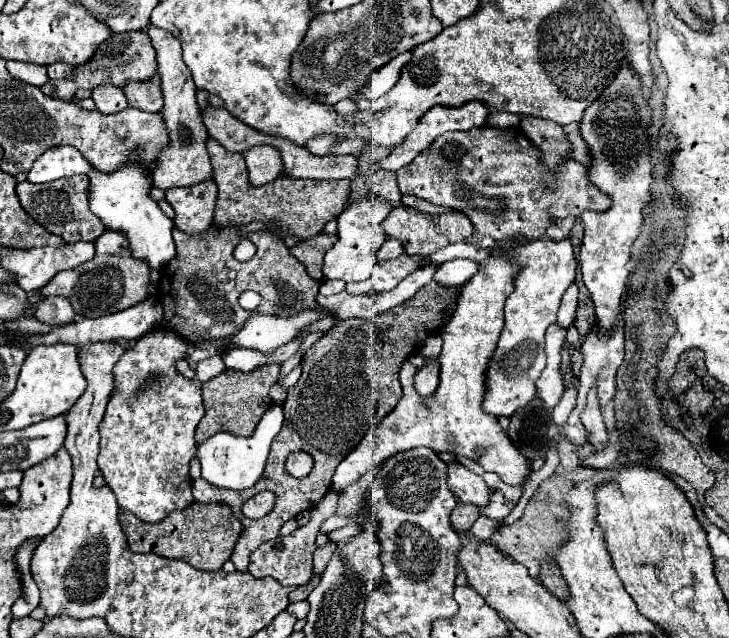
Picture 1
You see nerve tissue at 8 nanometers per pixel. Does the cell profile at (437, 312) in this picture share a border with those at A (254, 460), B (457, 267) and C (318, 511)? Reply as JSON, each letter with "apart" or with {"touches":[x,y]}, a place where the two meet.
{"A":{"touches":[251,486]},"B":{"touches":[445,285]},"C":{"touches":[256,548]}}

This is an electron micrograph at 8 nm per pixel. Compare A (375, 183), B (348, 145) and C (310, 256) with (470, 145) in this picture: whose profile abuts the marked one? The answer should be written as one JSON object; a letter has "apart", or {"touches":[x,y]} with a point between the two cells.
{"A":{"touches":[397,184]},"B":"apart","C":"apart"}

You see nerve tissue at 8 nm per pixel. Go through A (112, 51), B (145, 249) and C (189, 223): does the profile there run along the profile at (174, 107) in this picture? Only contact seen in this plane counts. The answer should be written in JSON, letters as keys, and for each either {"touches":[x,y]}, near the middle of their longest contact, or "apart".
{"A":{"touches":[154,49]},"B":{"touches":[152,177]},"C":{"touches":[189,186]}}

